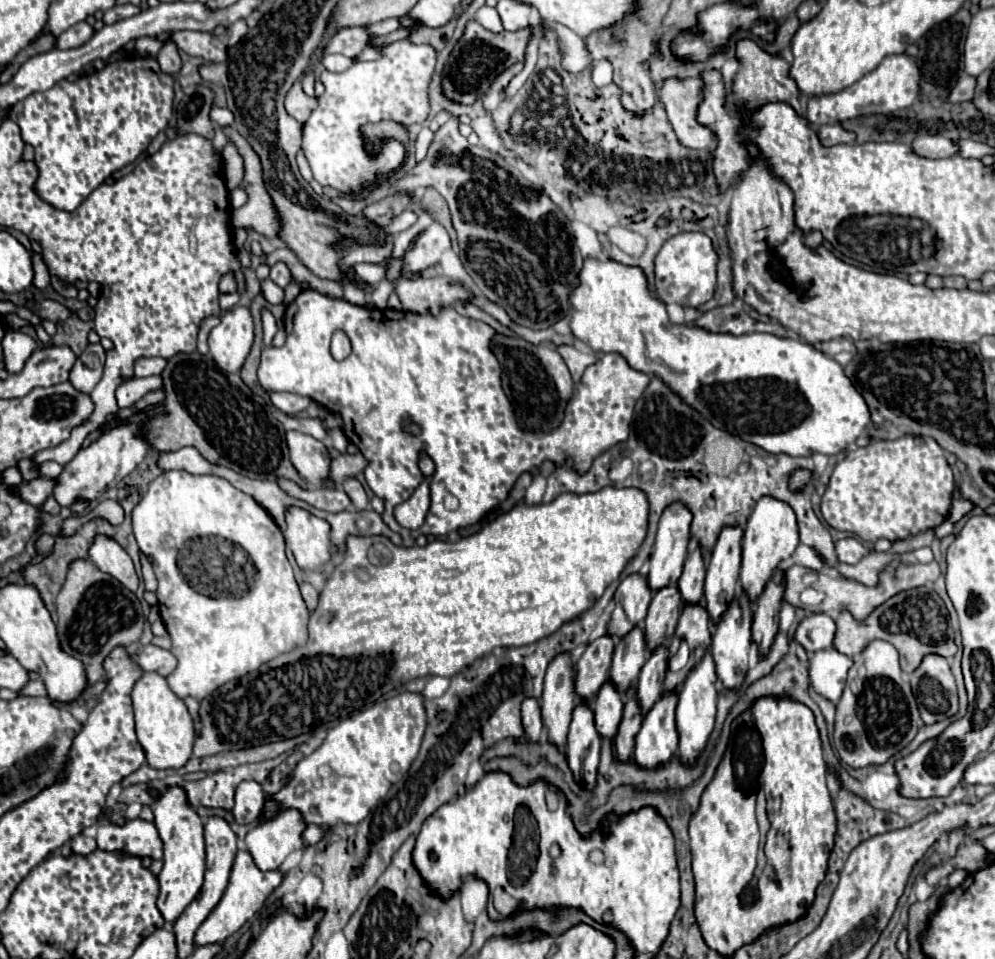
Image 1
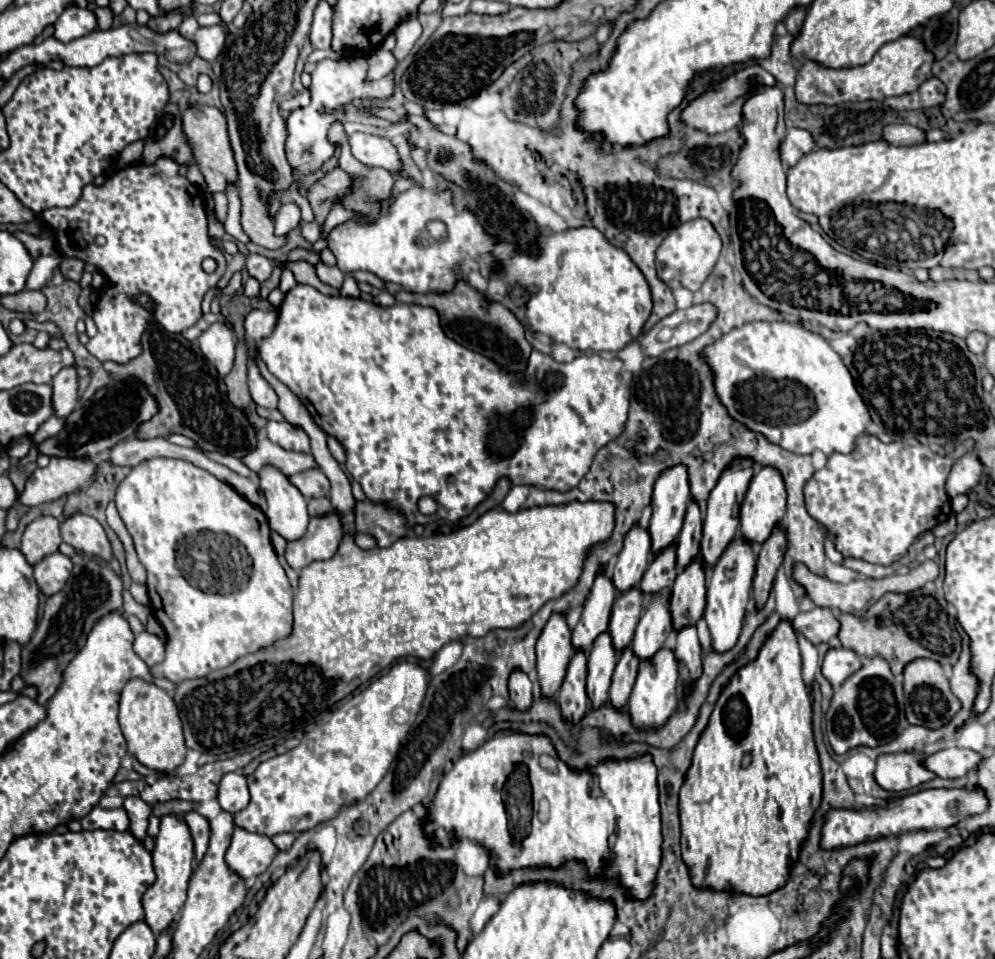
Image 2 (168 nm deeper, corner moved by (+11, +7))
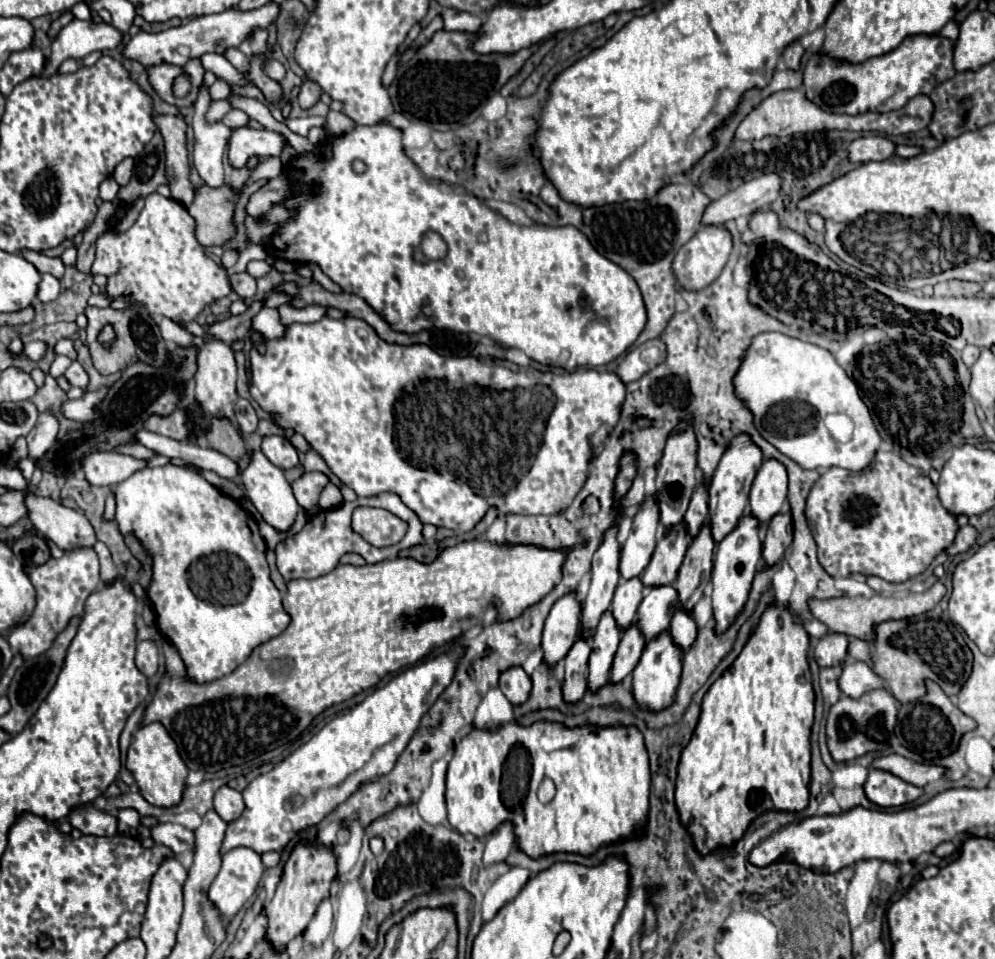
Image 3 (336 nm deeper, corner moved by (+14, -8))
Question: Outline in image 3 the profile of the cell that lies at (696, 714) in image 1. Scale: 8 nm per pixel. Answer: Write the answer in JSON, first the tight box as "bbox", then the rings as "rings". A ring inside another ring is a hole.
{"bbox":[670,611,696,649],"rings":[[[676,611],[670,623],[670,637],[672,641],[682,649],[690,649],[692,643],[696,641],[696,623],[694,617],[688,615],[686,611]]]}

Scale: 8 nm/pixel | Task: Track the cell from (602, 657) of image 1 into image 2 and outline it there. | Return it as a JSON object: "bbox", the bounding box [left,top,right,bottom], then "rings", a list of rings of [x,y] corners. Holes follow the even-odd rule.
{"bbox":[573,566,617,650],"rings":[[[601,566],[591,586],[591,592],[585,600],[581,620],[573,628],[573,646],[577,650],[589,650],[593,640],[601,632],[607,632],[615,592],[617,588],[613,586],[613,580],[605,574],[605,566]]]}

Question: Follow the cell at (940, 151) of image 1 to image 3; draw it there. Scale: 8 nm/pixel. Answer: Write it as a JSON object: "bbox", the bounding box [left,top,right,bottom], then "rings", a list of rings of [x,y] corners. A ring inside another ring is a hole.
{"bbox":[848,135,896,163],"rings":[[[866,135],[850,143],[848,147],[848,159],[854,163],[866,163],[866,161],[884,161],[890,159],[896,151],[896,145],[882,135]]]}

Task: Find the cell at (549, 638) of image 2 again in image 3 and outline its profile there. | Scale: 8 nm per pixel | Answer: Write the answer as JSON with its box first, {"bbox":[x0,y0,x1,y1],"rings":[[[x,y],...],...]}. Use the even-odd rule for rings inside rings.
{"bbox":[542,593,580,667],"rings":[[[568,593],[560,601],[556,601],[544,625],[542,653],[544,663],[548,667],[554,667],[568,655],[572,643],[578,639],[578,627],[580,627],[580,605],[576,603],[576,595]]]}

